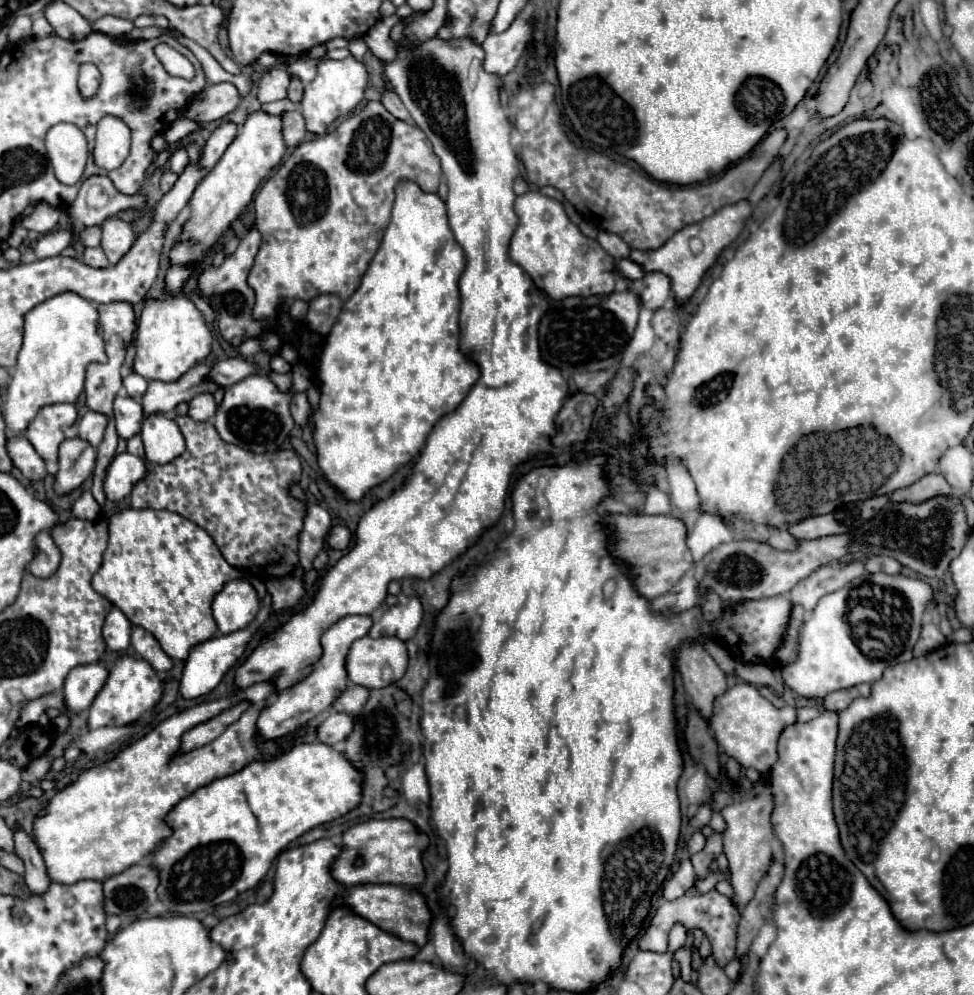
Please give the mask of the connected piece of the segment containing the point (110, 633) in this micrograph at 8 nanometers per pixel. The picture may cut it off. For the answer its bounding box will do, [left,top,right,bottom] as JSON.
[102,607,132,651]

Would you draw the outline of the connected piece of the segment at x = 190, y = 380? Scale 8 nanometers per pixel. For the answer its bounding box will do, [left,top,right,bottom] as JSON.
[142,365,218,415]

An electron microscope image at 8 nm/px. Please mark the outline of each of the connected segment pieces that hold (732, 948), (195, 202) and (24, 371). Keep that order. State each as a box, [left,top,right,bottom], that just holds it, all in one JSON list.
[[638,887,740,967],[164,111,286,295],[4,291,104,433]]

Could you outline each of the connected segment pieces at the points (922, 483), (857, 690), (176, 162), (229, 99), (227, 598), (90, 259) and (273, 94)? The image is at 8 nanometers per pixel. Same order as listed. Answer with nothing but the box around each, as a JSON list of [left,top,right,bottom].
[[890,473,952,503],[824,683,870,713],[170,149,190,175],[186,83,240,123],[212,579,260,635],[82,247,108,267],[258,67,290,103]]

